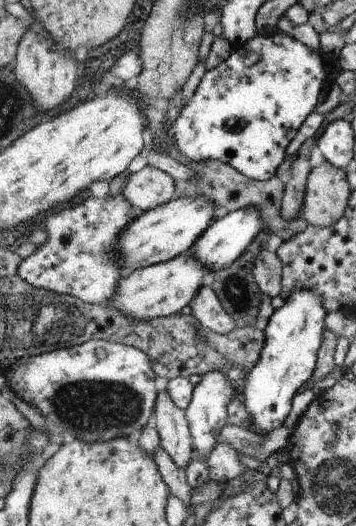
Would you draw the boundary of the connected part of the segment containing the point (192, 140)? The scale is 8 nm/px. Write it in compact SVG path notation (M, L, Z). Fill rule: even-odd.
M282 31L274 32L274 34L260 34L257 32L254 38L250 38L248 42L238 42L235 44L236 48L233 49L233 54L224 62L221 62L216 68L208 70L202 81L198 85L198 88L190 98L190 102L182 107L180 116L172 124L172 132L174 144L179 155L188 158L190 162L206 162L216 161L222 164L228 164L231 168L234 168L237 172L244 174L247 178L256 181L270 180L276 176L276 168L278 164L284 160L286 156L286 146L294 140L298 128L302 126L302 122L306 120L306 116L314 110L314 106L318 104L318 96L322 92L322 86L326 84L328 80L328 74L334 74L334 81L338 72L332 72L331 66L334 67L334 62L339 62L339 56L336 54L325 54L321 50L310 50L306 48L304 44L292 40L292 36L283 33Z

